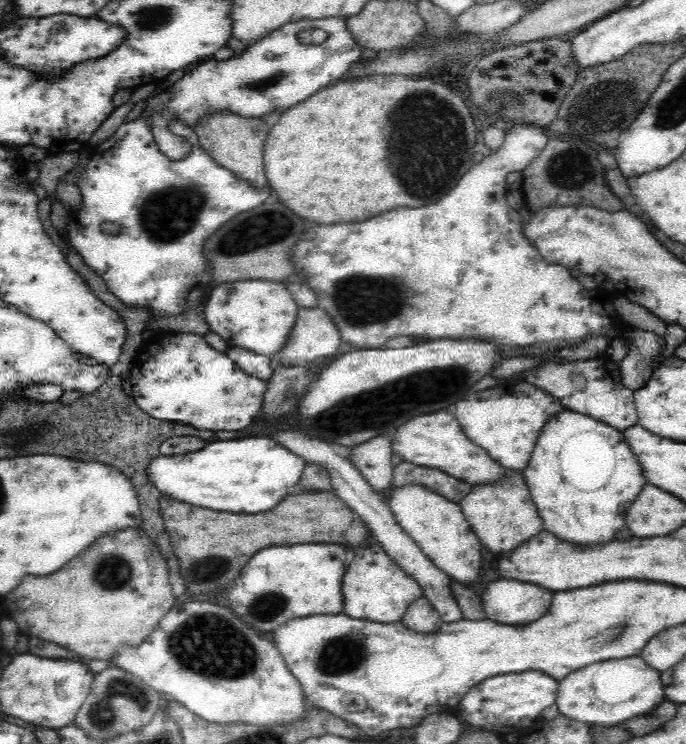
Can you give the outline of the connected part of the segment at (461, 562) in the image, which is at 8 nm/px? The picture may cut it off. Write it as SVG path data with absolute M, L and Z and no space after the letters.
M404 484L402 488L392 490L390 512L394 512L394 518L404 528L404 532L412 540L416 540L422 552L436 564L436 568L446 572L452 582L466 584L476 580L476 574L480 572L480 568L484 568L482 552L486 554L486 550L472 530L472 524L464 518L460 504L450 502L442 494L422 484Z

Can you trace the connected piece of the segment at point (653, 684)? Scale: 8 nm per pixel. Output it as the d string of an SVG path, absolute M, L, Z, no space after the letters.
M640 656L596 662L576 670L572 676L560 680L556 698L558 712L564 712L564 716L572 716L572 720L592 720L592 724L602 726L622 724L624 720L632 720L632 716L648 716L646 712L658 704L664 704L662 676Z

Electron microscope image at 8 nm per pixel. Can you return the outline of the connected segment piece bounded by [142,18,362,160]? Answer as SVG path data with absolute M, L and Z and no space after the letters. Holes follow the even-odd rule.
M344 18L300 20L286 24L280 30L276 28L274 32L266 34L264 40L256 40L240 58L208 64L200 62L200 66L194 66L194 70L186 72L186 76L174 86L166 88L166 92L150 98L142 114L148 120L152 112L152 136L158 150L170 160L184 160L190 154L192 144L168 130L170 120L180 118L194 128L196 120L208 112L228 110L244 118L264 118L272 112L286 112L314 92L336 84L348 72L348 68L360 60L360 54L362 46L358 46L358 42L352 38ZM308 28L320 28L328 32L328 40L324 44L298 42L298 34Z

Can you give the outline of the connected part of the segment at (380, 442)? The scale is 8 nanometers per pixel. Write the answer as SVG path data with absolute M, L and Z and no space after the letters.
M374 436L362 444L352 446L350 450L350 464L366 478L374 492L392 486L394 466L390 464L392 458L392 436Z

